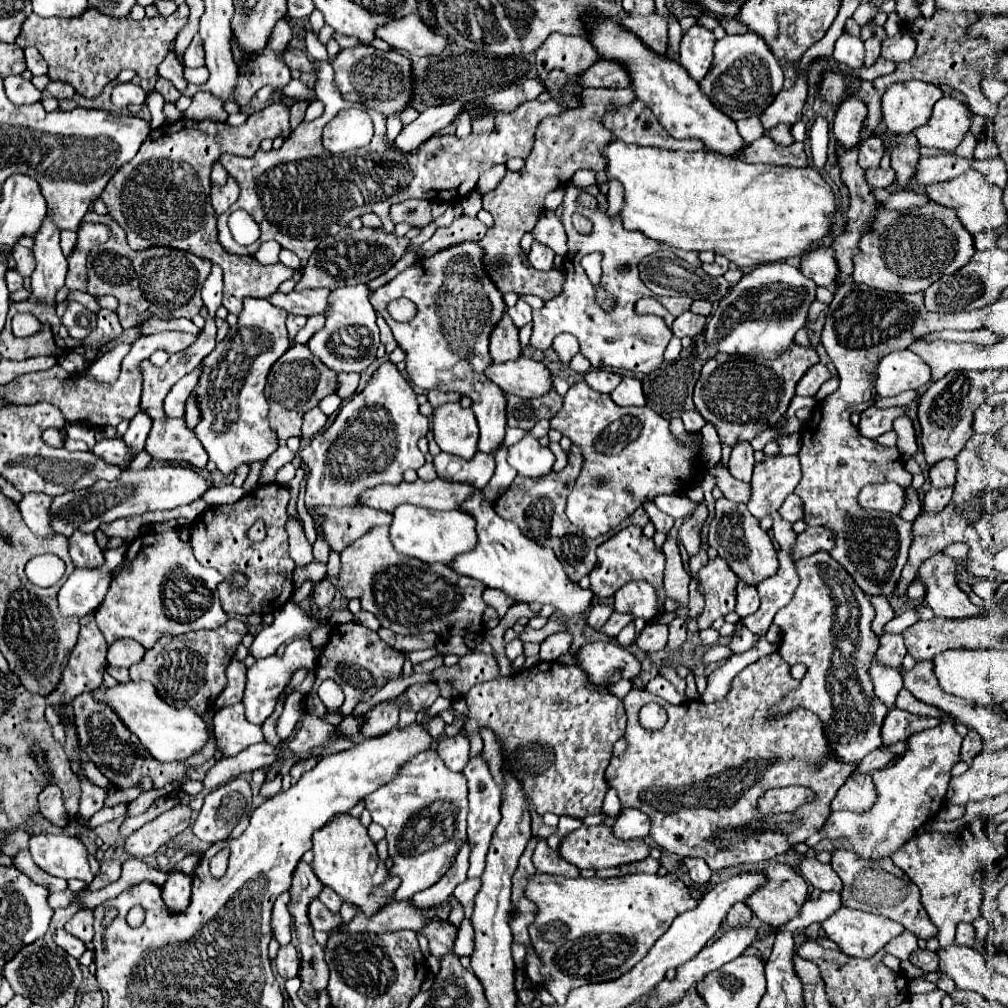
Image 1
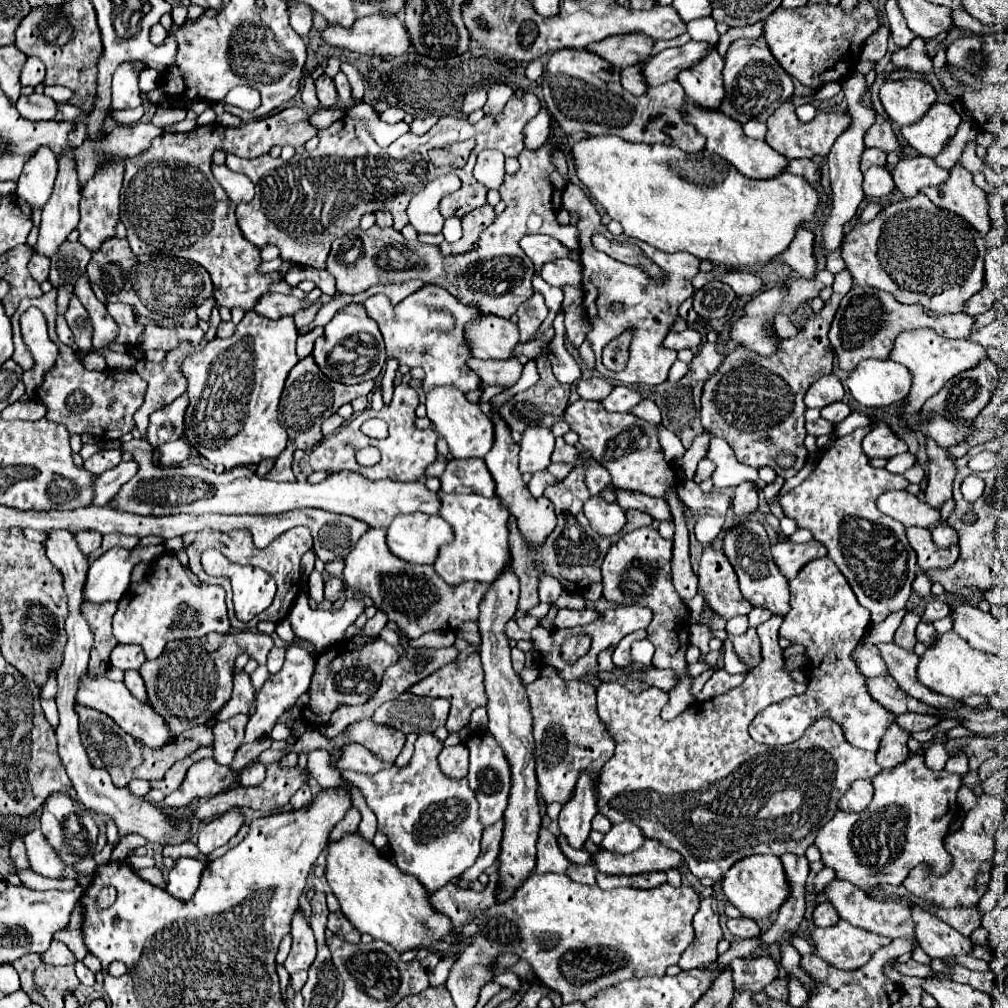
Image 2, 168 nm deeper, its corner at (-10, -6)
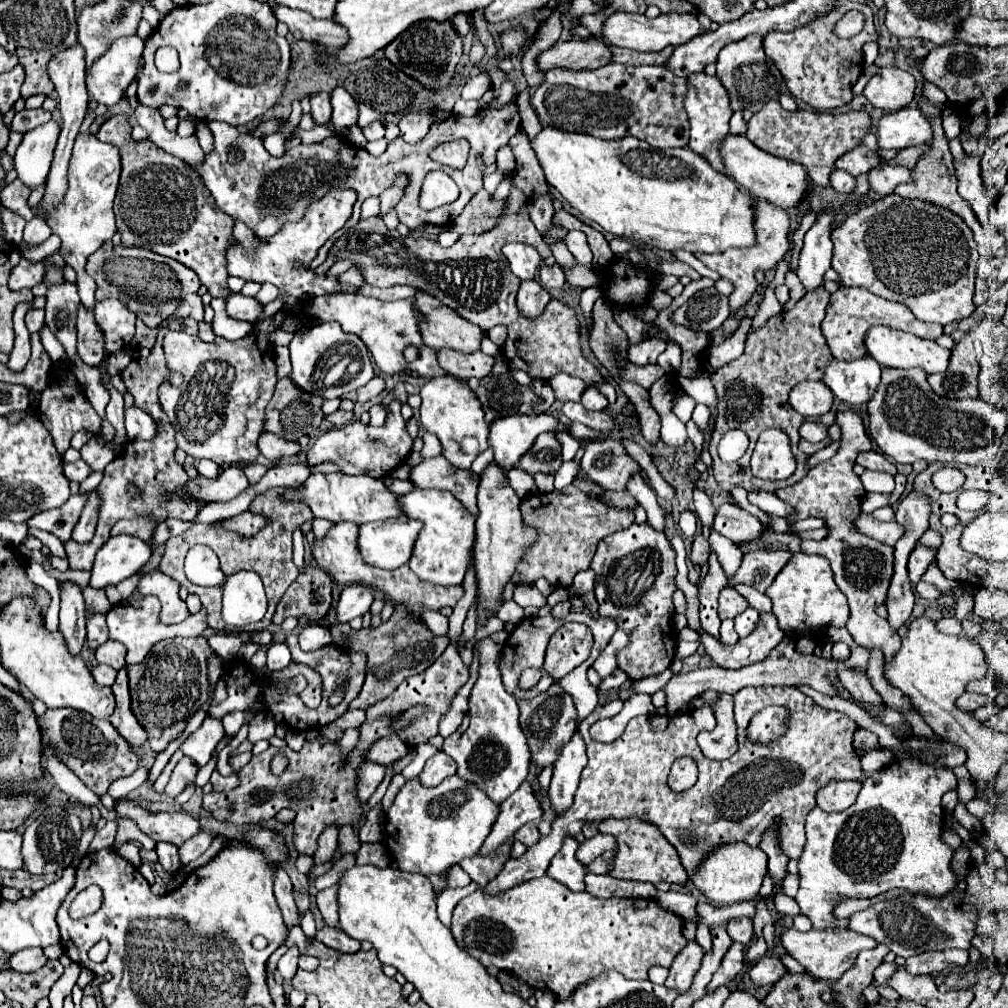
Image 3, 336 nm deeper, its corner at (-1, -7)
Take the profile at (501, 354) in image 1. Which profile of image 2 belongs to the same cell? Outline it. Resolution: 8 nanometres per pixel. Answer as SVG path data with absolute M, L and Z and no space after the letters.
M480 315L466 325L466 339L476 359L508 359L520 335L512 321L496 315Z

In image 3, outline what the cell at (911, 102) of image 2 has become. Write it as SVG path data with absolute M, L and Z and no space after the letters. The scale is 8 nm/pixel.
M883 66L865 86L865 98L883 112L897 112L915 98L915 78L895 66Z

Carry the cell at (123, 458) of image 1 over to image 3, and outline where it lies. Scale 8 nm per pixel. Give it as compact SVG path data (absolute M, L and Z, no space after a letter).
M77 460L73 464L63 464L63 472L69 480L75 480L75 482L83 482L93 470L91 466L85 462L85 460Z

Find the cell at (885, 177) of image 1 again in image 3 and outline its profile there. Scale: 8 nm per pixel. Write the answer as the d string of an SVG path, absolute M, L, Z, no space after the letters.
M833 170L831 174L831 186L837 190L837 192L845 192L845 194L851 194L855 190L855 176L851 176L849 172L845 170Z

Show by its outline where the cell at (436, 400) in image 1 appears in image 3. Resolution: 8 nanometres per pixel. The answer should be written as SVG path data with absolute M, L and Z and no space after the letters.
M501 374L499 380L495 376L489 376L485 380L471 378L467 380L467 386L473 390L473 394L489 394L489 410L485 412L487 424L493 424L497 418L505 418L515 414L533 414L533 404L543 404L539 396L529 386L517 384L509 374Z

